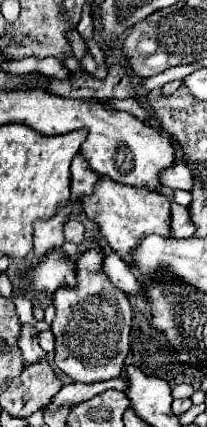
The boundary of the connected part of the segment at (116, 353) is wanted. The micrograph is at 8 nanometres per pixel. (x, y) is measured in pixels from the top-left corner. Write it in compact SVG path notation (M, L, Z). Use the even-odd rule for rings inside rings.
M91 245L77 261L77 287L63 287L53 295L53 305L57 309L55 321L51 323L51 329L55 333L55 365L71 381L79 383L99 383L119 377L129 353L131 305L127 295L107 283L107 277L99 271L101 261L101 249L97 245Z

